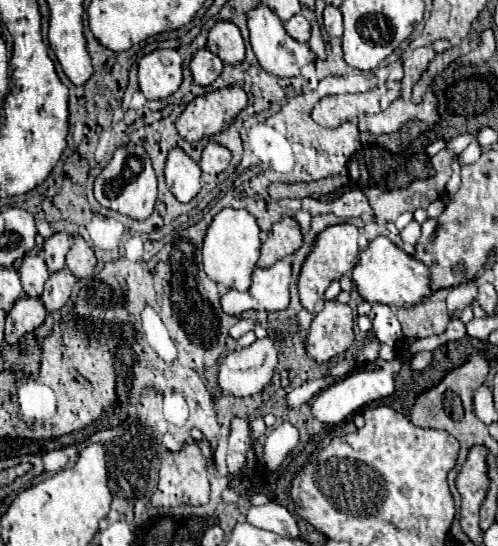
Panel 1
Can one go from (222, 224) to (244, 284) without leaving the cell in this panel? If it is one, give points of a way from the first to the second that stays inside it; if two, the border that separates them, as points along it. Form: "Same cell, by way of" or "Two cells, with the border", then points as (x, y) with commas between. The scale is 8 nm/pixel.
Same cell, by way of (244, 252)

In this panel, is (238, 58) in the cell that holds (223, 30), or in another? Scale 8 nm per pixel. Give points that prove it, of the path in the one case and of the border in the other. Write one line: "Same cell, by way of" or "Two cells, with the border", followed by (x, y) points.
Same cell, by way of (235, 37)

